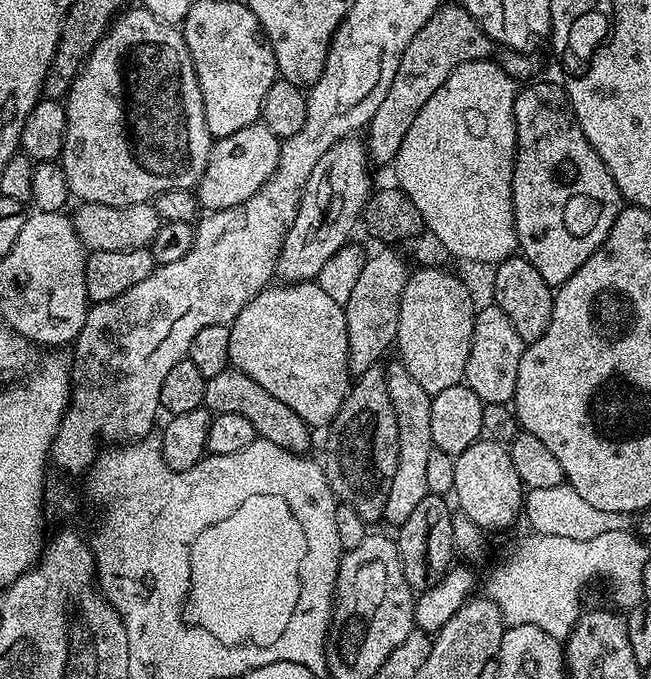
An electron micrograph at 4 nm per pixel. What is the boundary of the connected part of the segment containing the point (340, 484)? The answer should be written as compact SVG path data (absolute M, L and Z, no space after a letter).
M380 364L370 366L366 374L355 377L348 389L348 397L332 423L327 425L326 432L328 441L324 444L322 467L337 501L349 504L369 526L375 525L375 520L383 521L390 482L394 482L394 470L398 470L398 422L394 418L394 406L390 403L390 389L386 387L386 371Z

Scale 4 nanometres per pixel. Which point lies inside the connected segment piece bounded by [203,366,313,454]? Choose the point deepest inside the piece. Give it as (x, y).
(231, 392)

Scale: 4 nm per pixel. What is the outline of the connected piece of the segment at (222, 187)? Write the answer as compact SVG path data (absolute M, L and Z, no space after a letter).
M262 122L219 137L212 145L210 162L206 162L206 170L194 189L199 207L208 212L224 212L258 194L260 187L276 169L281 143Z

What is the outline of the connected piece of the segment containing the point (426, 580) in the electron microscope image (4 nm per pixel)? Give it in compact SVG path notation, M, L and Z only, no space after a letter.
M429 495L418 502L418 506L406 518L406 522L399 525L398 543L400 557L406 574L406 582L414 590L433 588L434 585L453 567L452 552L456 548L454 542L454 526L452 525L453 509L448 508L449 501L443 496Z

